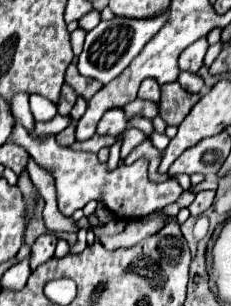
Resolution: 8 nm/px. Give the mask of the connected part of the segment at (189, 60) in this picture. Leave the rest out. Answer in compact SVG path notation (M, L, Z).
M202 37L198 41L194 41L190 47L186 47L180 57L178 57L178 65L180 69L184 71L198 71L202 67L202 61L204 61L204 55L206 55L206 49L208 49L208 39Z

